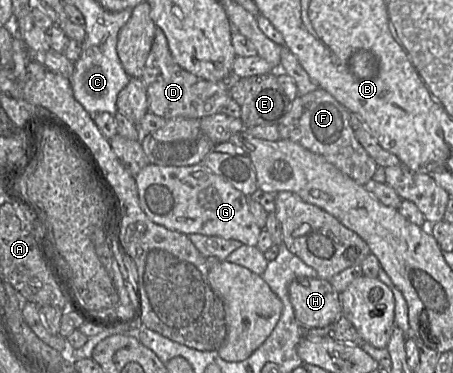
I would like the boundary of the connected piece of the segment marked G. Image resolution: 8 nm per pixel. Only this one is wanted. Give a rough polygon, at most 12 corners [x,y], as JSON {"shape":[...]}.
{"shape":[[206,166],[134,178],[154,223],[257,245],[249,198]]}

